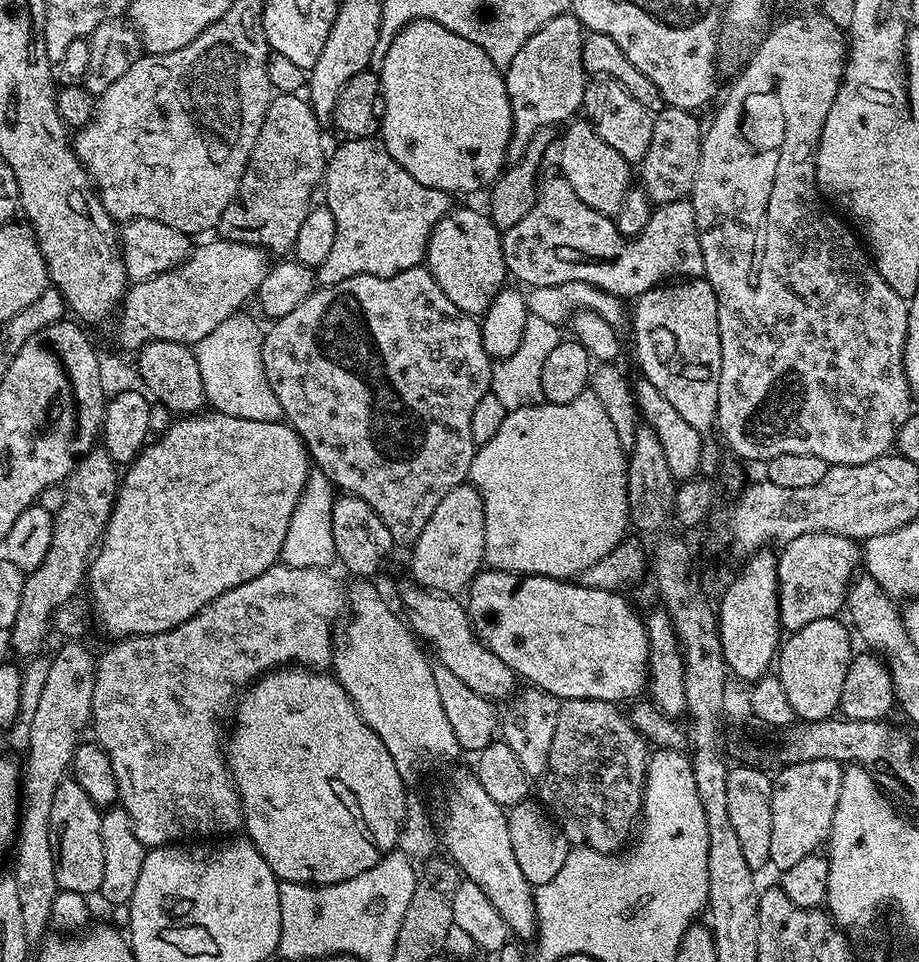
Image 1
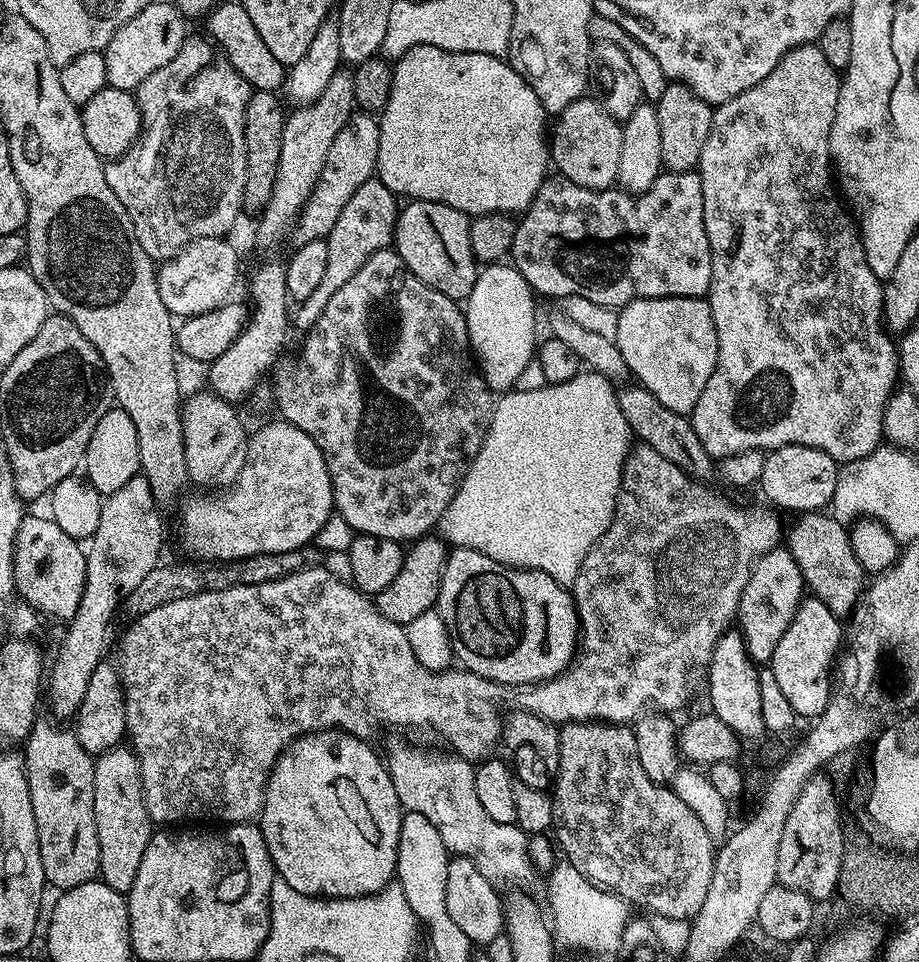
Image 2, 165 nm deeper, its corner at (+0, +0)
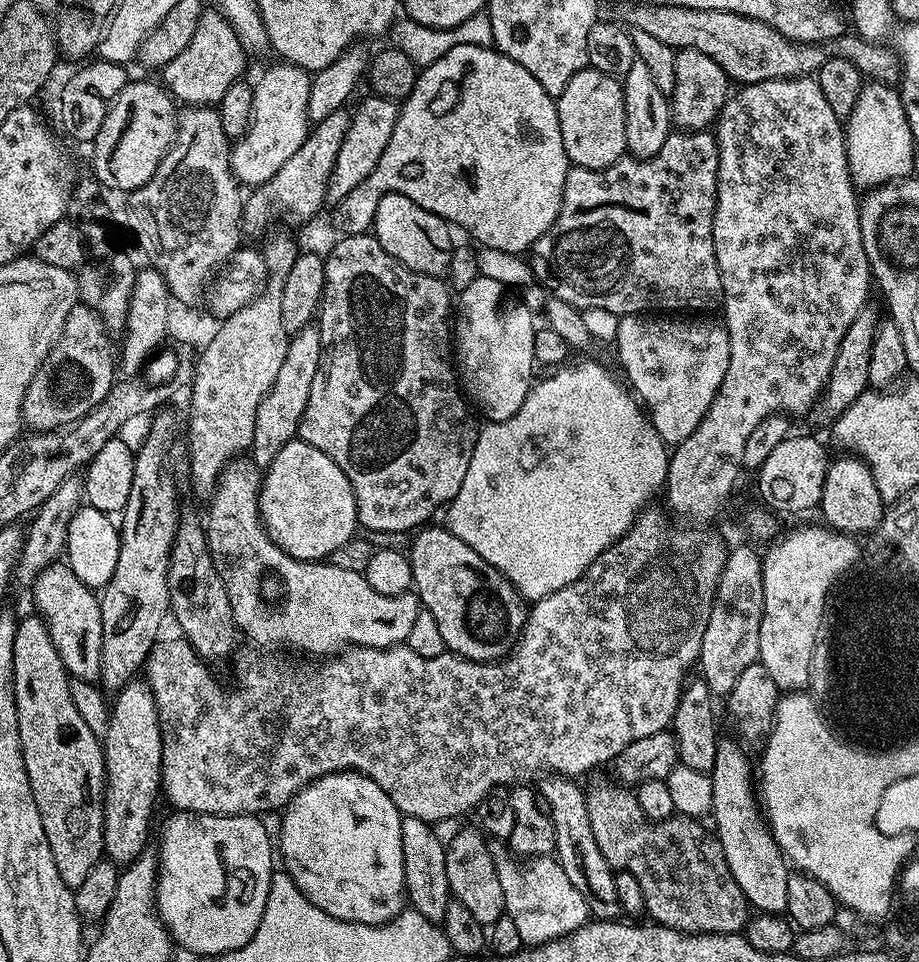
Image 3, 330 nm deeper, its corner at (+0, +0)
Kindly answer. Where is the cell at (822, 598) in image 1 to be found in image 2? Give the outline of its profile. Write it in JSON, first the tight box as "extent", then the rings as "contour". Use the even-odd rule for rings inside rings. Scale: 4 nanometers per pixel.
{"extent":[738,547,805,666],"contour":[[[787,547],[770,549],[754,566],[750,582],[746,582],[746,590],[742,590],[738,631],[746,642],[750,658],[757,666],[767,665],[771,661],[778,642],[782,642],[782,634],[786,634],[786,626],[790,626],[800,601],[805,596],[804,575]]]}

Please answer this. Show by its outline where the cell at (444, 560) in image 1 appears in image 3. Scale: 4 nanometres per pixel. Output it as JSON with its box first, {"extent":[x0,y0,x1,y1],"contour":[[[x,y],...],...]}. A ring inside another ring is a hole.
{"extent":[206,458,422,658],"contour":[[[237,458],[230,461],[222,470],[219,480],[216,481],[216,491],[212,493],[208,504],[208,520],[206,516],[206,531],[208,533],[208,549],[212,555],[214,566],[226,586],[226,594],[230,598],[230,610],[236,619],[236,626],[241,637],[244,636],[252,644],[257,644],[260,648],[297,648],[300,652],[309,652],[312,658],[327,658],[349,646],[357,648],[395,648],[403,645],[408,639],[410,630],[413,629],[414,622],[418,619],[418,614],[422,611],[420,597],[415,591],[397,596],[387,596],[378,594],[373,588],[365,587],[364,600],[360,600],[360,588],[362,589],[361,573],[354,570],[344,570],[331,562],[313,562],[310,560],[295,560],[290,554],[286,554],[271,538],[264,528],[264,521],[260,518],[260,485],[262,483],[262,470],[251,458]]]}

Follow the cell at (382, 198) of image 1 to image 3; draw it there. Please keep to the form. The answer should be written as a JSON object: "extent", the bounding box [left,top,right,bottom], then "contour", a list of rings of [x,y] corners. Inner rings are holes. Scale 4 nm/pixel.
{"extent":[250,323,322,470],"contour":[[[315,323],[308,324],[291,335],[286,346],[286,358],[274,377],[274,386],[266,394],[266,398],[262,398],[262,406],[258,406],[258,414],[254,418],[250,458],[261,470],[266,470],[270,462],[278,458],[278,450],[282,450],[282,446],[297,439],[306,401],[310,399],[310,385],[314,383],[314,374],[318,374],[318,362],[321,358],[322,338]]]}

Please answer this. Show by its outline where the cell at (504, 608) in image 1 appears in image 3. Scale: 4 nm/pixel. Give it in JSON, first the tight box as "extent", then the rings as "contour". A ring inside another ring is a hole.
{"extent":[410,527,529,660],"contour":[[[421,527],[410,540],[412,587],[420,597],[423,610],[434,616],[447,651],[464,656],[467,660],[503,660],[516,646],[520,629],[528,619],[529,605],[520,591],[497,568],[490,566],[477,552],[470,550],[470,546],[462,542],[462,538],[449,532],[447,527],[432,527]]]}

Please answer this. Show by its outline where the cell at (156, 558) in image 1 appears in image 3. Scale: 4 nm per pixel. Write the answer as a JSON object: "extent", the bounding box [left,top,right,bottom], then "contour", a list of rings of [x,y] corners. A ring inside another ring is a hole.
{"extent":[260,438,358,561],"contour":[[[299,438],[282,446],[282,450],[278,450],[278,458],[274,458],[274,462],[270,462],[263,473],[260,485],[260,518],[264,521],[268,537],[295,560],[327,561],[336,550],[351,542],[358,532],[356,499],[346,474],[342,474],[340,467],[326,458],[322,450]]]}

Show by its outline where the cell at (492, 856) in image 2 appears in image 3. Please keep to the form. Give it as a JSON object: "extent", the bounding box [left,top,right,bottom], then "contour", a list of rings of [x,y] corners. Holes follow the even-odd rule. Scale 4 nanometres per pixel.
{"extent":[492,846,589,946],"contour":[[[496,846],[493,847],[492,857],[498,870],[498,882],[502,882],[504,911],[514,922],[518,934],[522,934],[525,946],[557,940],[589,923],[586,898],[578,894],[566,870],[562,870],[560,863],[552,856],[533,856],[525,862],[513,856],[507,847]]]}

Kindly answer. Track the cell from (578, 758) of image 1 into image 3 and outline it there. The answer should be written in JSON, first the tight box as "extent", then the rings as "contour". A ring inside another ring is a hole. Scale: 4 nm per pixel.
{"extent":[587,783,750,936],"contour":[[[619,783],[612,784],[596,784],[591,789],[587,789],[588,809],[590,810],[590,826],[594,829],[594,838],[598,841],[598,850],[602,850],[602,858],[606,858],[606,862],[616,872],[629,872],[634,874],[634,878],[638,878],[638,886],[642,886],[642,894],[644,895],[644,912],[647,913],[655,923],[673,928],[679,932],[713,932],[715,936],[735,936],[743,933],[748,927],[750,919],[750,905],[746,897],[742,894],[742,890],[738,886],[738,882],[734,882],[734,874],[730,874],[730,866],[726,866],[726,854],[722,854],[722,846],[720,841],[716,839],[711,831],[708,832],[703,828],[699,819],[690,816],[681,816],[673,814],[667,820],[649,820],[646,814],[642,814],[642,806],[638,806],[638,798],[635,791],[631,787],[621,786]]]}

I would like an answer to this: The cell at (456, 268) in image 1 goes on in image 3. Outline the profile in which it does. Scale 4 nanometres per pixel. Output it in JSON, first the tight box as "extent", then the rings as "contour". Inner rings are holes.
{"extent":[371,192,454,277],"contour":[[[387,192],[378,202],[371,231],[382,246],[382,250],[386,250],[386,254],[390,254],[410,270],[427,276],[447,277],[450,254],[454,247],[453,229],[447,220],[438,218],[438,214],[430,214],[430,210],[422,210],[418,202],[410,202],[410,198],[402,194]]]}

